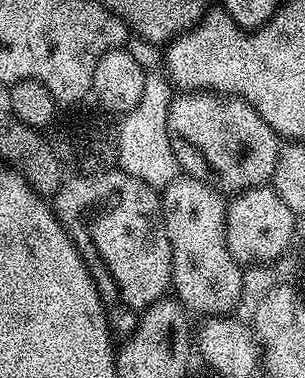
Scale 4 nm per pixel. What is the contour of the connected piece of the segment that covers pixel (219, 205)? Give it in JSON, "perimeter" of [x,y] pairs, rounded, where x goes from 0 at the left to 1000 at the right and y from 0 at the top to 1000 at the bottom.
{"perimeter":[[[590,463],[531,503],[528,540],[561,656],[570,783],[630,831],[666,828],[652,833],[679,839],[754,831],[797,775],[800,714],[744,659],[748,534],[734,513],[639,468]]]}

